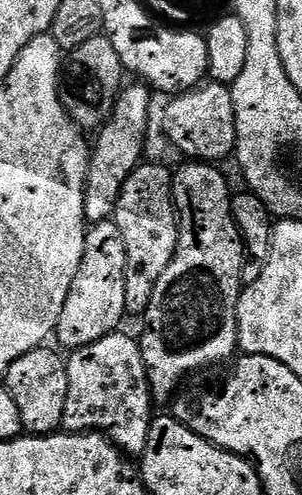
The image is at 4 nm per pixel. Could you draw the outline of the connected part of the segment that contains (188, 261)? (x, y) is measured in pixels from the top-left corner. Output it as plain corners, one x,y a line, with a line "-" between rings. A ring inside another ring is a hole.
189,160
184,163
186,166
176,167
173,176
173,203
177,206
177,247
175,256
171,264
167,264
167,272
159,276
159,284
155,284
155,292
151,292
151,304
145,309
143,321
145,321
145,331
139,334
141,351
143,352
143,364
147,368
149,377
149,389
153,392
154,403
165,402
177,390
177,385
184,380
188,374
193,374
196,370
205,370
208,366
217,366
220,362
225,362
229,357
232,359
238,353
237,337
239,328
237,327
237,305
241,299
241,265
245,262
245,247
237,233
237,225
231,212
231,189
229,182
220,174
216,165
208,162
198,162

